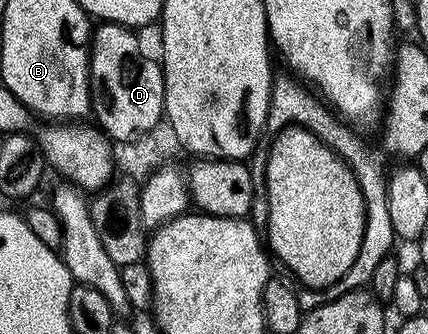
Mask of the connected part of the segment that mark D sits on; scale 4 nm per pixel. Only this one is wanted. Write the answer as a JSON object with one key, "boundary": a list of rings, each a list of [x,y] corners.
{"boundary":[[[97,24],[92,30],[92,48],[88,50],[88,80],[92,82],[95,124],[116,143],[138,140],[164,117],[164,70],[161,62],[151,61],[132,33],[135,32],[131,28],[122,25]]]}

